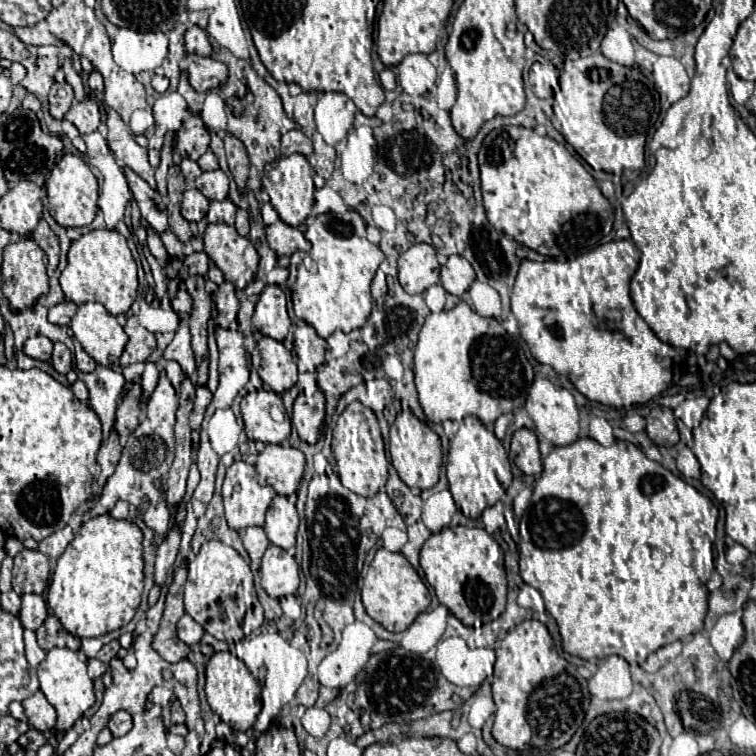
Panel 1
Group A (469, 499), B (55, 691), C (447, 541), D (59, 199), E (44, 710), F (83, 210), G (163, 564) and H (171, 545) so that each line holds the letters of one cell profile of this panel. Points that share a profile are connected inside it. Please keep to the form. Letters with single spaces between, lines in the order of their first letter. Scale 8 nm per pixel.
A
B
C
D F
E
G H

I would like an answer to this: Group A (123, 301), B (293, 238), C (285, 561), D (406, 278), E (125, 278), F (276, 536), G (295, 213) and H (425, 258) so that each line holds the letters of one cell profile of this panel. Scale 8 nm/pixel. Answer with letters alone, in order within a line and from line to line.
A E
B
C
D H
F
G

